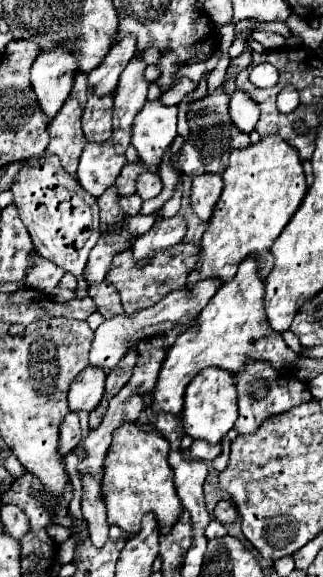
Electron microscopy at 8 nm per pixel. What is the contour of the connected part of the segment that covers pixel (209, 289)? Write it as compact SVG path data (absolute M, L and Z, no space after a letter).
M208 276L200 282L196 282L196 286L192 288L186 288L182 286L180 290L174 290L170 294L166 294L156 306L152 308L146 308L144 312L136 312L134 316L114 316L110 320L106 320L96 332L94 332L94 340L92 340L92 350L90 350L90 364L92 366L100 366L100 368L106 368L106 370L112 370L120 358L128 352L128 344L132 340L142 340L142 338L148 338L152 334L160 334L160 332L166 332L178 324L190 324L200 312L202 308L210 302L210 298L218 292L218 288L222 286L224 282L214 278L214 276Z

